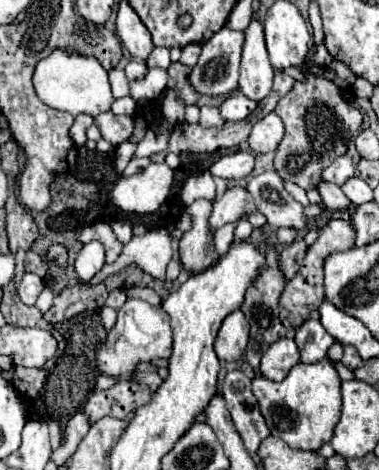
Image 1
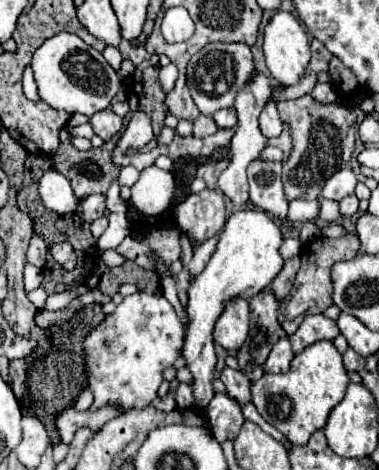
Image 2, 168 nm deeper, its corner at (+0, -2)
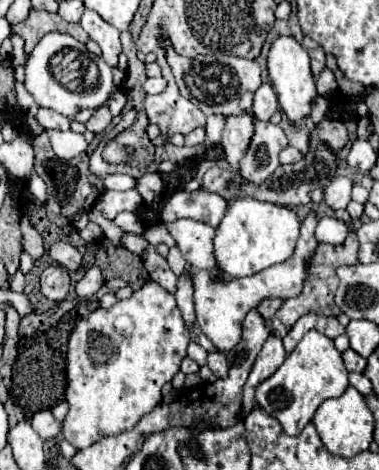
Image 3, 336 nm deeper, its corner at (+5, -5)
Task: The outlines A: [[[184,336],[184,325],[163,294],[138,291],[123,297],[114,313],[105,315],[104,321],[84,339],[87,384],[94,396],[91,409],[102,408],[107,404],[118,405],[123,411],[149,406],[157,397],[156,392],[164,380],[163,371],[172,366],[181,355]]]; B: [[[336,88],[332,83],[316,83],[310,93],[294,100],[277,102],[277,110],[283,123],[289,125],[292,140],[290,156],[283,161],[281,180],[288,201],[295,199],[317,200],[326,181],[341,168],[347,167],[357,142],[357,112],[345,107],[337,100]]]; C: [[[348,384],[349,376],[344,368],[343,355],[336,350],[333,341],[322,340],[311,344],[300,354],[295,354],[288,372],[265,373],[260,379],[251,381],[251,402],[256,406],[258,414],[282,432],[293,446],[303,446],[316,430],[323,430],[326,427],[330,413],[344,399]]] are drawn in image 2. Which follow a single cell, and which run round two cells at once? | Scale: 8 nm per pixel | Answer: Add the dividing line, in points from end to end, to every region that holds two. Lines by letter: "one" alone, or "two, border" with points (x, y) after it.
A: one
B: two, border (308, 93), (322, 102), (337, 100)
C: one

